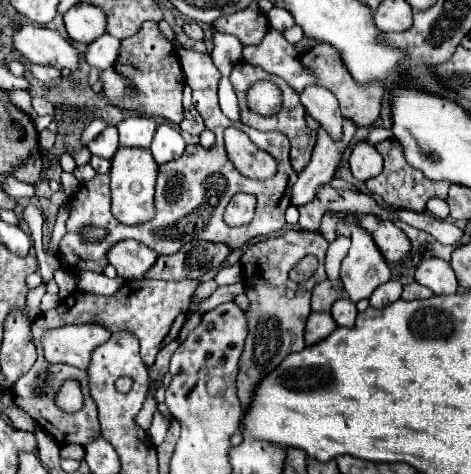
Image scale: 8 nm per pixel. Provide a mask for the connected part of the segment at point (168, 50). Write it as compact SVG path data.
M146 21L136 35L122 41L122 47L120 47L120 53L116 59L116 71L134 81L134 85L138 89L138 97L114 101L114 105L122 107L122 109L136 109L142 115L160 117L174 125L178 125L184 119L184 111L182 111L184 71L180 69L180 61L176 57L176 47L162 37L162 33L158 31L158 25L154 21Z

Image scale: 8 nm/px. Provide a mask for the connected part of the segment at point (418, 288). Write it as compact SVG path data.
M410 283L410 285L406 285L404 287L404 293L402 293L402 299L428 299L428 297L432 297L434 293L428 289L428 287L424 287L424 285L420 285L420 283Z

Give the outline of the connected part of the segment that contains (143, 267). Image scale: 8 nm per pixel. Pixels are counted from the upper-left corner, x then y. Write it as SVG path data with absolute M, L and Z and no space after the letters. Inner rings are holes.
M128 239L112 245L106 257L108 257L108 263L116 267L118 277L122 277L124 281L134 281L144 277L150 265L154 265L158 253L138 241Z

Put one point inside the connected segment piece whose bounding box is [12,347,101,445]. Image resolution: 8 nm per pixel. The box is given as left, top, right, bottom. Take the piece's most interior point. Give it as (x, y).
(35, 392)

